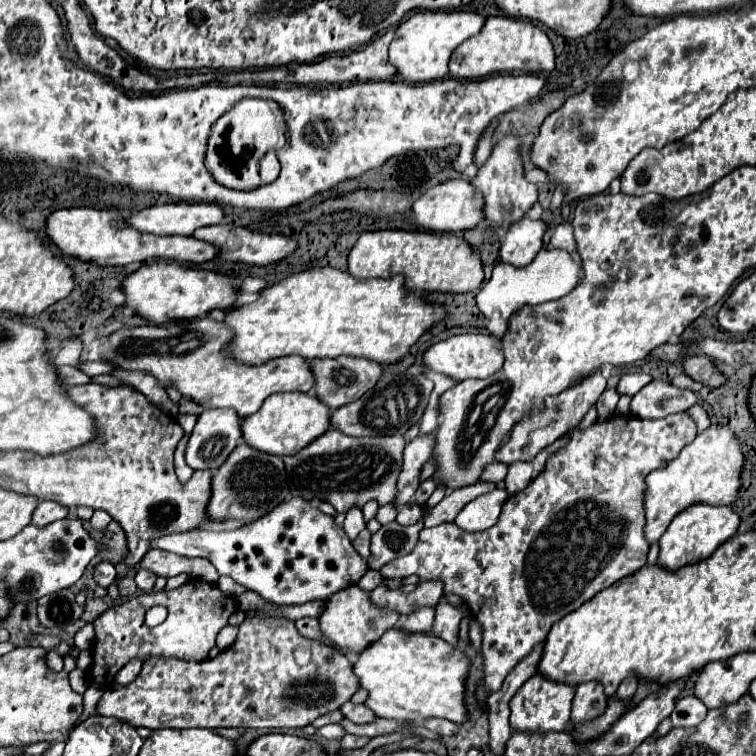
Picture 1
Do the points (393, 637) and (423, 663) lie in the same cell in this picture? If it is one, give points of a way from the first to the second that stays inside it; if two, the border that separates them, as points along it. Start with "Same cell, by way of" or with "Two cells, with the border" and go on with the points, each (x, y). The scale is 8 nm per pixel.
Same cell, by way of (406, 653)

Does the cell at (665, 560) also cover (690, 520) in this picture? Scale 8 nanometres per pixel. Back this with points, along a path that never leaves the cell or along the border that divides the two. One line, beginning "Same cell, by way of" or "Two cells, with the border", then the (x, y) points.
Same cell, by way of (664, 554), (675, 527)

